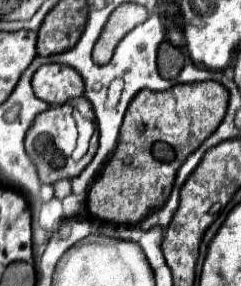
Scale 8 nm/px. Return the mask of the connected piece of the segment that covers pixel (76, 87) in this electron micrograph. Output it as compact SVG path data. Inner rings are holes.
M44 64L32 78L34 94L48 104L64 104L84 94L82 76L66 64Z

